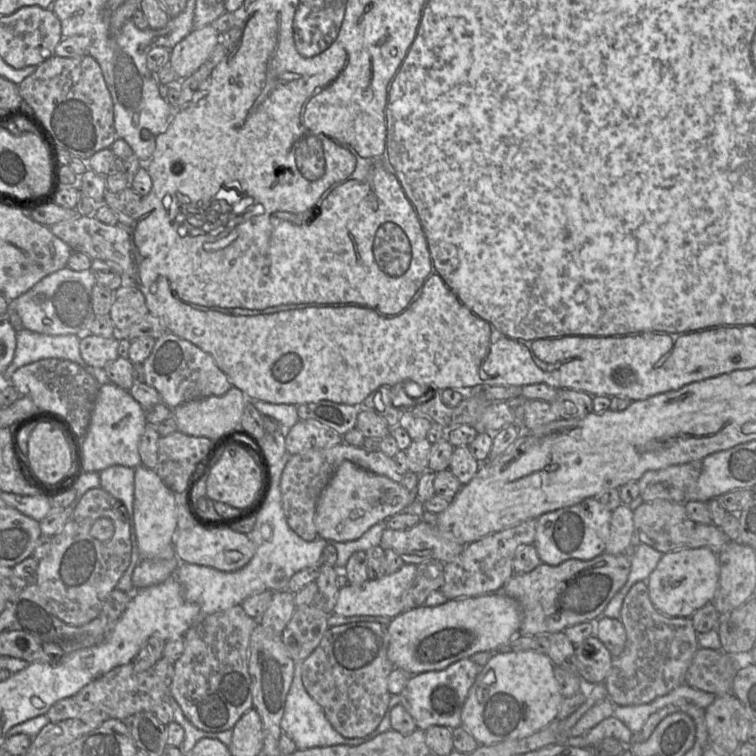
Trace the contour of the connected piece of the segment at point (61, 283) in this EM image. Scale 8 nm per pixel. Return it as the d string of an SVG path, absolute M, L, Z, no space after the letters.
M67 266L44 277L26 293L9 301L9 310L17 312L23 328L27 330L47 335L83 335L89 333L88 326L95 316L93 311L93 287L95 283L95 277L90 269L74 271Z

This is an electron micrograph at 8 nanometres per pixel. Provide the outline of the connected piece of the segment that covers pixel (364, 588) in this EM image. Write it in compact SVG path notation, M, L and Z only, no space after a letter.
M405 563L398 571L378 580L367 580L360 585L348 584L339 589L333 613L339 616L386 616L394 618L402 611L402 596L412 584L417 565Z

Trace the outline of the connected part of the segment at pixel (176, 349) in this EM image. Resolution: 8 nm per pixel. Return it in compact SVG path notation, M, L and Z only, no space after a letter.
M170 331L156 339L143 367L144 382L154 387L160 393L162 402L170 408L196 398L223 395L232 387L232 383L212 355Z

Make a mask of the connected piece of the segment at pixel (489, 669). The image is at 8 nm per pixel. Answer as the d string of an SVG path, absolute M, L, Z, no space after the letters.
M535 651L494 652L481 668L464 703L461 722L479 745L528 737L557 719L564 699L547 654Z

